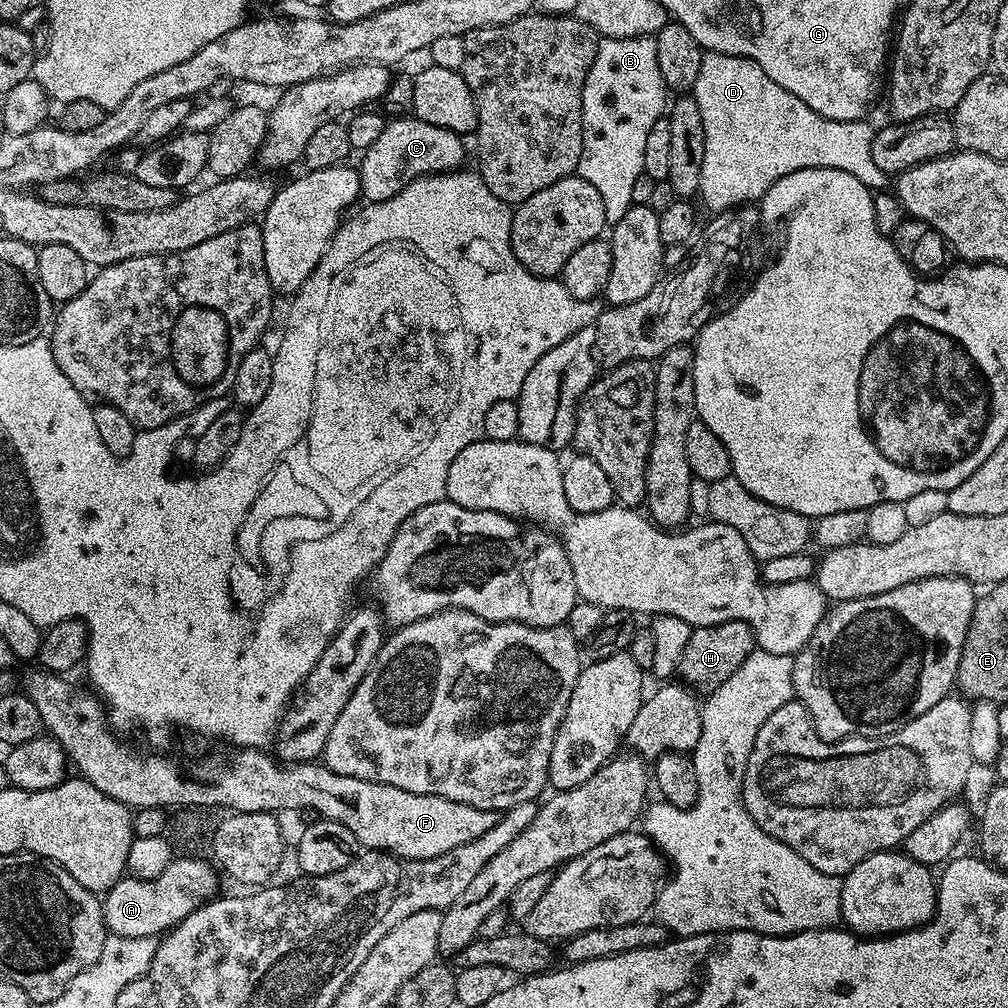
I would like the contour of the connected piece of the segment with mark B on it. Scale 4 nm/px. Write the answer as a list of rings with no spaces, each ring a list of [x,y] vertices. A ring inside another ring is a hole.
[[[635,36],[634,38],[614,38],[613,40],[604,38],[597,43],[594,62],[590,66],[590,70],[586,74],[586,82],[582,86],[582,158],[580,159],[578,175],[586,182],[590,182],[590,186],[594,186],[594,190],[598,190],[599,196],[602,197],[602,206],[606,210],[606,218],[609,225],[616,224],[618,218],[622,218],[622,214],[626,214],[626,210],[633,205],[630,194],[638,174],[644,172],[642,158],[644,157],[646,138],[650,135],[654,122],[658,122],[665,115],[669,104],[670,93],[666,82],[662,82],[662,70],[658,70],[658,50],[656,49],[656,41],[653,37]]]

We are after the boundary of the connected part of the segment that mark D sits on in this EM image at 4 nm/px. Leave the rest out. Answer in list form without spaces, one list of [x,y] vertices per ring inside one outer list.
[[[705,52],[702,58],[702,67],[698,69],[698,82],[694,82],[691,95],[695,96],[698,102],[698,110],[702,110],[702,130],[706,130],[706,154],[702,158],[702,182],[699,195],[704,196],[705,202],[713,208],[711,210],[713,213],[719,214],[741,206],[751,205],[753,202],[763,201],[766,190],[770,190],[770,186],[774,186],[774,182],[778,182],[778,178],[786,178],[786,174],[794,174],[794,170],[806,170],[807,168],[846,170],[850,174],[854,174],[858,178],[858,182],[862,182],[867,188],[880,190],[885,187],[886,174],[874,166],[874,154],[872,153],[872,143],[876,137],[877,129],[871,128],[867,119],[831,120],[810,110],[810,106],[806,106],[806,102],[802,102],[802,98],[794,98],[794,94],[782,90],[782,86],[778,86],[778,82],[771,80],[762,70],[762,66],[758,66],[753,60],[721,52]]]

